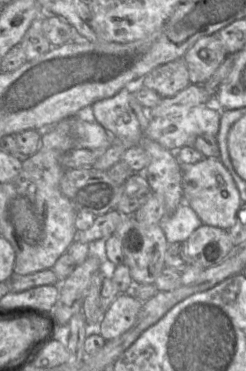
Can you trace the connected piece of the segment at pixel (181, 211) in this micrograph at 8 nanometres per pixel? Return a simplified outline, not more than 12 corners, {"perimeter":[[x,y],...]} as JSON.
{"perimeter":[[184,201],[160,223],[170,244],[186,242],[203,222]]}

